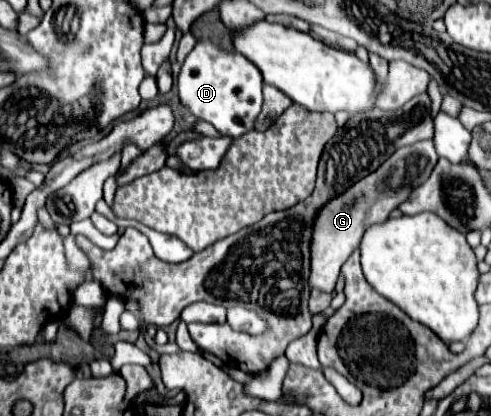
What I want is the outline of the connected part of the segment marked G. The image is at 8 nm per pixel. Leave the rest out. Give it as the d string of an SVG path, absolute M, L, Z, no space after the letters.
M421 141L409 147L401 147L377 171L357 181L353 187L349 187L349 191L343 191L341 195L329 199L329 203L325 203L321 211L317 211L317 219L313 219L315 227L313 245L309 245L311 249L309 285L313 289L333 293L341 265L359 247L365 229L373 223L383 223L391 215L391 211L411 195L411 189L419 187L431 175L435 163L437 153L433 149L433 141Z

